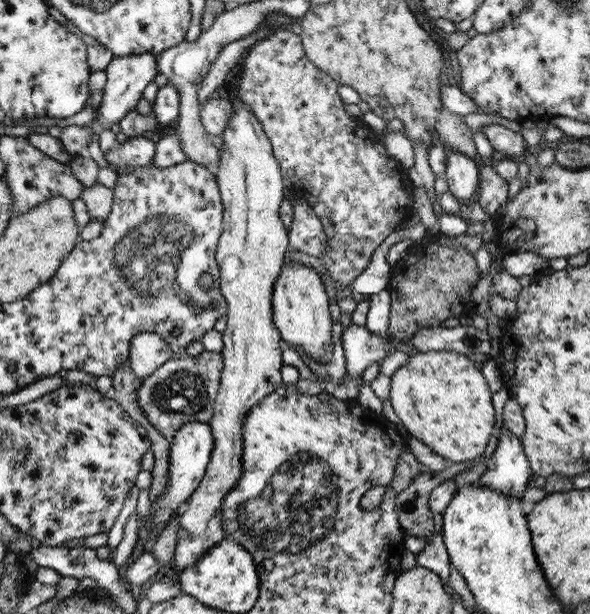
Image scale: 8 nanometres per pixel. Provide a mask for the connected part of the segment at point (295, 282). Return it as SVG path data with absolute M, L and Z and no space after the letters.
M287 262L273 286L273 322L281 339L291 347L301 347L305 353L318 362L325 362L333 355L333 320L329 312L329 297L319 272L301 262Z

